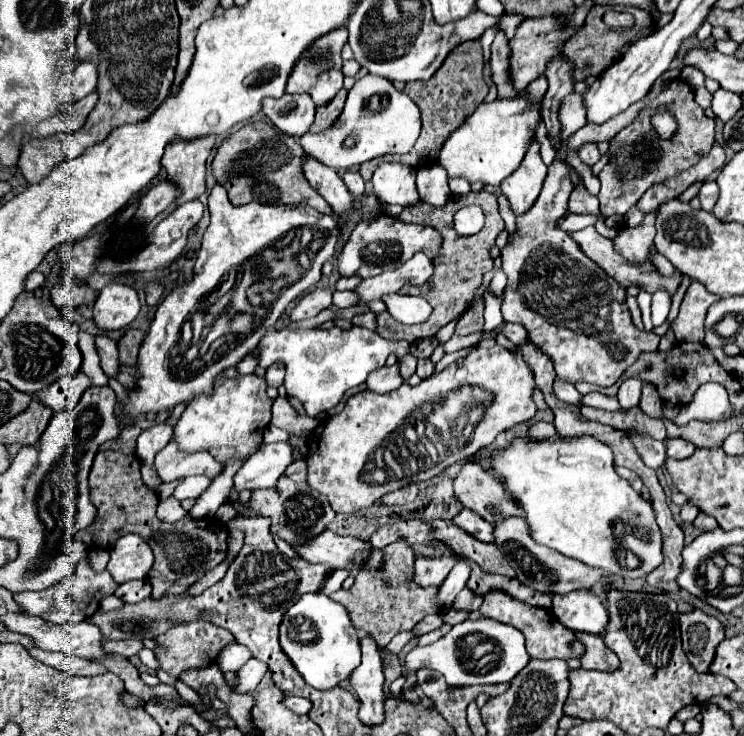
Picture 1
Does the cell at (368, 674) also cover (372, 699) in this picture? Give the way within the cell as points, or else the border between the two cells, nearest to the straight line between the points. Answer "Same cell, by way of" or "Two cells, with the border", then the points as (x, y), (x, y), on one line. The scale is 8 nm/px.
Same cell, by way of (373, 687)

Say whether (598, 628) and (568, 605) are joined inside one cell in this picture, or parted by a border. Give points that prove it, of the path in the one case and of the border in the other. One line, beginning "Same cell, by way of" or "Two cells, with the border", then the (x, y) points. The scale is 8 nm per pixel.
Same cell, by way of (582, 610)

